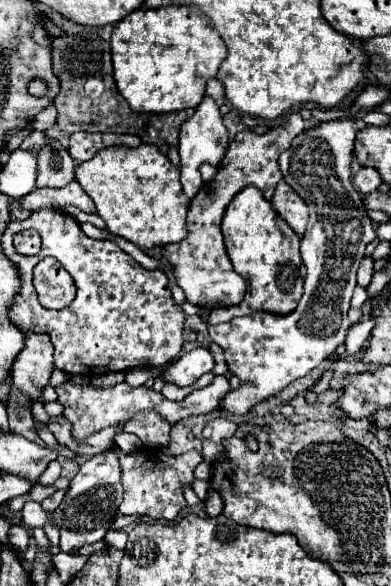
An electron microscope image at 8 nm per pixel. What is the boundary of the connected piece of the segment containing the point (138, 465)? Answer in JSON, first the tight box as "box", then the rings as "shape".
{"box":[112,445,202,521],"shape":[[[112,445],[120,457],[122,469],[122,485],[124,485],[124,499],[118,507],[122,515],[146,515],[152,519],[166,519],[172,521],[176,515],[186,507],[186,499],[182,495],[182,485],[190,485],[194,481],[194,467],[202,461],[200,451],[188,451],[180,457],[172,457],[158,447],[140,447],[134,453],[122,453],[116,445]]]}

